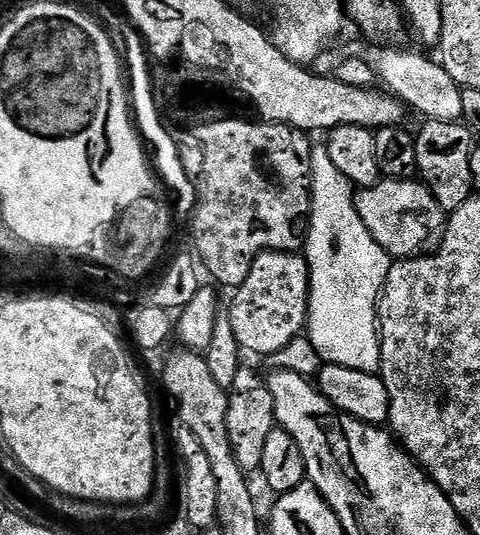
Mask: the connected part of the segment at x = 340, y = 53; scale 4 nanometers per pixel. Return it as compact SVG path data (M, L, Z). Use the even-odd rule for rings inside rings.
M357 38L338 50L326 48L316 58L314 72L320 77L331 77L339 73L342 64L350 59L370 65L372 71L377 74L379 81L385 89L397 97L409 109L414 108L422 117L435 122L456 122L462 120L462 96L461 87L446 72L439 61L428 59L420 54L394 48L380 48L378 44L369 44L363 39Z

